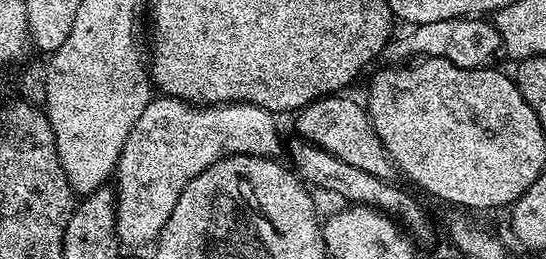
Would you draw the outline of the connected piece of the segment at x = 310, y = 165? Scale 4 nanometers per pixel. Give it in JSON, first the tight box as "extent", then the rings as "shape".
{"extent":[286,139,432,242],"shape":[[[303,139],[288,141],[286,157],[297,177],[313,190],[325,189],[328,193],[337,193],[345,197],[345,202],[353,205],[369,205],[395,219],[417,242],[424,241],[432,233],[432,225],[428,222],[428,213],[420,206],[420,201],[412,193],[407,193],[402,186],[392,181],[380,181],[370,171],[361,171],[358,167],[350,167],[350,163],[342,163],[338,155],[330,155],[330,151],[320,149],[317,145]]]}

